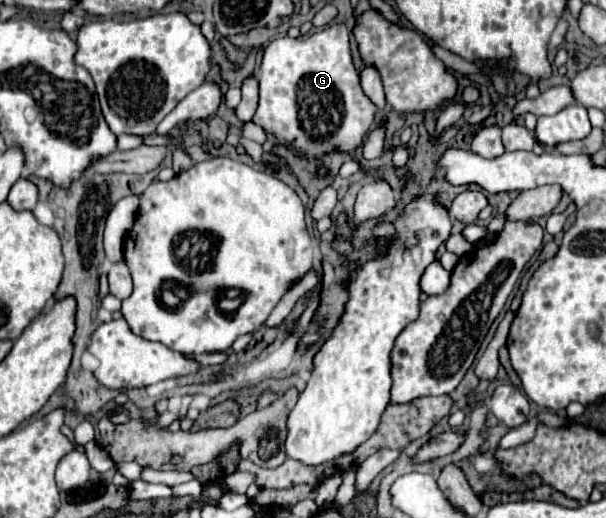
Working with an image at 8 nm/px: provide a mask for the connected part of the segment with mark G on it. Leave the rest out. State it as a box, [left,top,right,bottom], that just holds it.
[253,25,377,157]

